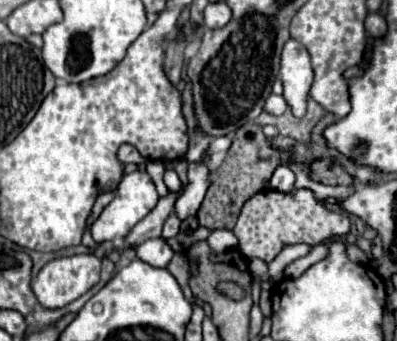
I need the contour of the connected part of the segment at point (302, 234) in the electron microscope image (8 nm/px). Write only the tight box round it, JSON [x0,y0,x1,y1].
[232,188,350,262]

